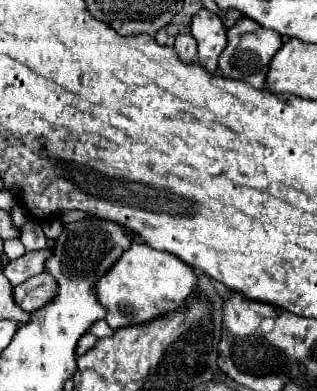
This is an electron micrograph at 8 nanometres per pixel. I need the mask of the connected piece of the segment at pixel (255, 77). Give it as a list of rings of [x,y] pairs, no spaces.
[[[248,17],[228,29],[228,47],[220,55],[220,71],[228,79],[240,79],[256,89],[264,89],[270,61],[282,47],[282,41],[240,41],[242,35],[258,29]]]

